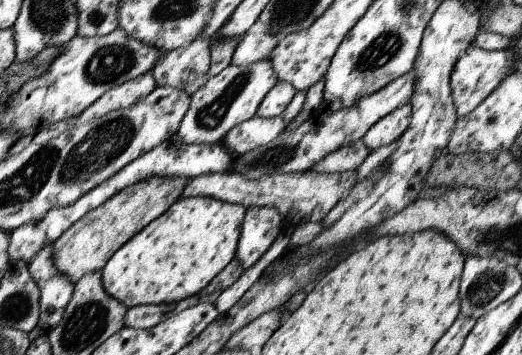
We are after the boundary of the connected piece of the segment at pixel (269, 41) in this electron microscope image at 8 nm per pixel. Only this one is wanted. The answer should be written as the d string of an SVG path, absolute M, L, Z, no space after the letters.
M248 31L237 43L231 65L248 66L253 62L259 61L261 58L269 59L270 53L278 41L279 39L274 38L267 31L265 33L264 31L260 31L260 33Z

